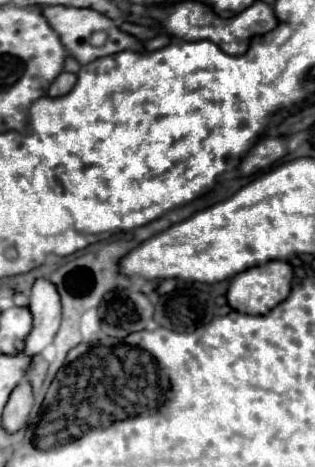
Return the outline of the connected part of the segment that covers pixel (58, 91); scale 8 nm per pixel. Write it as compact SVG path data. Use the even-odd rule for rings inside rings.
M63 72L63 74L59 74L59 78L51 84L51 88L49 88L47 94L49 94L51 98L65 96L65 94L75 86L75 80L77 80L75 74L71 74L71 72Z

